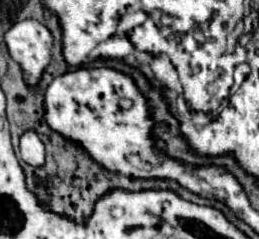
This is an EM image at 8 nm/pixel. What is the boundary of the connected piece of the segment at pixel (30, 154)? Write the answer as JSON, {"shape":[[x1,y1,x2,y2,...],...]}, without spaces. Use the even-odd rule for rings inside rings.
{"shape":[[28,129,20,137,20,155,32,167,44,165,44,143,36,129]]}

